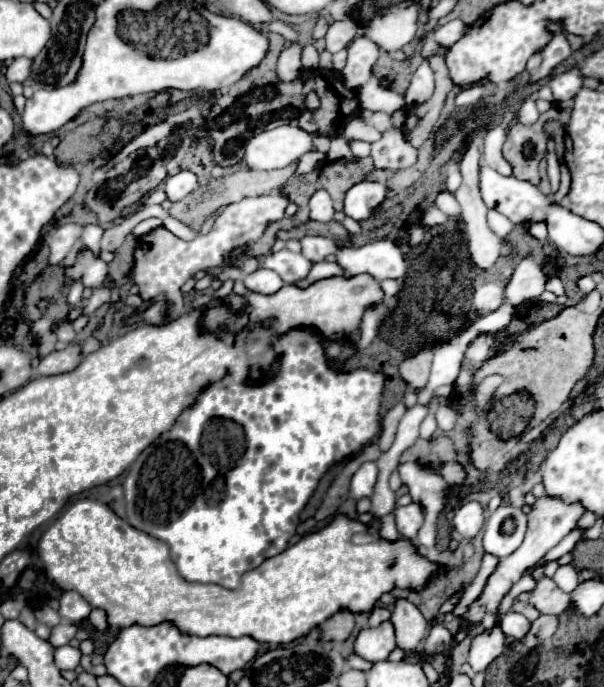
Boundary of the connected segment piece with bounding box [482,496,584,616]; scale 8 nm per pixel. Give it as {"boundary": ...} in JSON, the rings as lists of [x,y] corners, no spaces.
{"boundary":[[[542,496],[536,500],[532,510],[528,512],[528,532],[526,532],[524,542],[520,544],[520,548],[516,548],[516,552],[512,552],[506,558],[500,558],[498,566],[494,568],[494,572],[490,574],[490,578],[482,590],[486,616],[494,616],[498,612],[500,602],[510,592],[510,588],[524,576],[526,570],[530,570],[534,564],[538,564],[542,560],[542,556],[550,548],[554,548],[576,526],[576,522],[582,514],[584,514],[584,510],[580,504],[564,504],[560,498],[550,498],[550,496]]]}

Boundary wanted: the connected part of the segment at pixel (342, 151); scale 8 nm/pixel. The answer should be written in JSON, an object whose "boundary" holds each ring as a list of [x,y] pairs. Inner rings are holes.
{"boundary":[[[336,138],[332,142],[332,148],[326,154],[326,160],[328,162],[346,162],[348,164],[348,162],[354,162],[356,156],[352,154],[352,150],[348,146],[342,146],[342,140],[340,138]]]}

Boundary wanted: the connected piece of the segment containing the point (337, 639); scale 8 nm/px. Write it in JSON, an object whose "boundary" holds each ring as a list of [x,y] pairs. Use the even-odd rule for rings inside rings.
{"boundary":[[[342,610],[338,614],[334,614],[330,620],[326,620],[324,624],[320,624],[320,642],[334,642],[334,644],[340,644],[344,642],[352,630],[354,630],[354,614]]]}

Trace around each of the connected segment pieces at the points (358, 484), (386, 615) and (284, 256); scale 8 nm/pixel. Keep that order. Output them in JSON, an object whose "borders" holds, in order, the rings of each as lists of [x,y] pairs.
{"borders":[[[[364,462],[358,472],[352,476],[352,484],[350,484],[350,494],[360,500],[366,496],[372,496],[374,484],[378,478],[378,468],[374,462]]],[[[374,608],[372,612],[370,612],[370,626],[374,628],[374,626],[380,626],[382,622],[386,622],[386,620],[390,620],[390,610],[386,610],[386,608]]],[[[288,248],[280,250],[280,252],[272,252],[264,258],[262,262],[264,268],[274,270],[286,284],[304,280],[312,268],[312,262],[304,256],[304,254],[296,254],[290,252]]]]}

